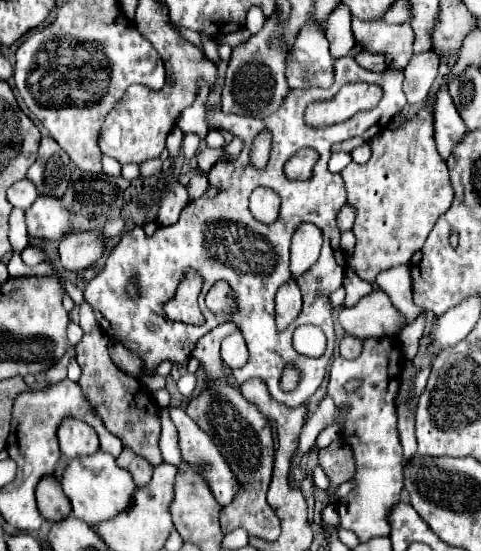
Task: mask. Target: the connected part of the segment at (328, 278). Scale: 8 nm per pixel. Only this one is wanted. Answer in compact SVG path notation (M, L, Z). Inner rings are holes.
M351 55L347 57L341 57L341 59L335 59L335 75L333 75L333 85L323 89L323 87L309 87L309 89L291 89L287 93L287 97L283 99L281 107L269 115L267 119L253 119L253 117L239 117L239 115L225 115L221 109L213 109L209 103L205 105L205 121L211 129L219 129L219 131L229 131L233 133L235 137L239 137L243 141L243 149L251 149L251 139L261 131L261 129L269 129L271 135L273 135L273 147L271 147L271 157L269 157L269 165L263 169L263 171L257 171L251 167L249 159L241 159L241 155L235 159L235 161L219 161L209 173L207 173L207 179L209 179L209 187L207 187L207 193L203 193L199 199L187 203L187 207L181 211L181 217L175 225L169 225L169 227L159 227L151 237L145 235L142 227L135 227L133 231L127 231L121 235L119 243L113 247L113 251L109 253L107 261L105 261L105 267L101 269L101 273L97 273L85 287L83 295L85 295L85 301L93 307L93 313L95 313L95 319L97 323L101 325L101 329L105 333L109 333L109 327L111 327L111 335L115 335L115 339L119 339L127 349L131 349L133 353L137 353L143 361L143 367L149 371L149 369L155 369L161 361L165 359L171 359L175 363L179 361L187 361L191 357L191 351L193 351L193 345L205 335L209 333L211 329L215 329L217 325L221 323L235 323L239 327L239 331L243 333L245 341L247 341L247 349L249 349L249 361L243 369L232 370L232 375L235 377L237 383L243 383L247 379L253 379L253 377L259 377L267 383L269 387L269 393L273 399L277 399L279 403L285 403L287 407L299 407L303 403L307 403L307 399L317 391L317 387L321 385L323 377L325 377L325 371L327 371L327 365L329 365L329 359L333 355L333 347L335 347L335 321L333 321L333 305L329 301L329 293L333 293L337 287L341 287L343 283L343 275L345 275L345 265L339 265L339 261L335 259L335 251L333 247L329 245L331 243L331 231L335 231L335 215L337 211L341 209L341 205L347 201L347 189L345 189L345 183L343 183L343 177L339 173L331 173L327 169L327 161L331 157L331 145L335 141L347 141L355 135L359 137L375 137L379 131L383 131L387 127L387 123L393 119L395 113L399 113L403 107L405 107L405 95L401 91L401 83L403 83L403 73L389 73L385 71L383 75L391 75L391 81L389 83L383 83L383 99L377 107L369 109L369 111L359 111L355 113L351 119L347 119L345 123L341 125L335 125L335 127L329 127L329 129L321 129L321 131L315 131L315 129L309 129L305 123L303 123L303 109L311 103L311 101L325 101L325 99L331 99L343 85L349 85L349 83L377 83L381 85L381 73L373 73L373 71L365 71L361 69L355 59ZM305 147L313 147L313 149L323 149L321 153L321 163L317 163L315 167L315 173L309 181L287 181L287 177L283 175L283 165L285 161L297 153L299 149L305 149ZM255 187L271 187L275 193L279 193L281 197L281 211L279 211L279 217L275 223L261 223L257 221L251 211L249 211L249 195ZM301 223L313 223L322 230L323 245L317 259L317 263L307 269L303 275L295 277L301 293L303 293L303 309L299 313L299 317L283 331L277 329L277 323L275 323L275 293L277 289L291 281L293 279L293 273L289 269L289 245L291 245L291 237L295 233L295 229L301 225ZM187 269L193 269L197 271L201 277L203 277L203 289L201 289L201 295L199 295L199 307L203 311L203 317L205 317L205 325L201 327L195 327L195 325L185 325L185 323L177 323L177 321L169 321L163 313L163 303L167 303L169 299L173 299L179 283L181 283L181 277L185 275ZM131 275L137 275L137 281L139 281L139 299L131 299L127 297L125 293L125 285L129 281ZM219 279L225 279L229 281L229 285L233 287L233 291L237 293L237 301L239 301L239 311L235 315L215 315L211 313L203 299L205 299L205 293L211 289L211 285ZM299 325L317 325L325 335L327 335L327 349L323 353L323 357L319 359L313 359L313 357L307 357L307 355L301 355L295 351L293 347L293 331L299 327ZM293 361L297 365L297 369L301 371L301 383L299 387L293 391L293 393L283 393L279 389L279 375L281 375L281 369Z

